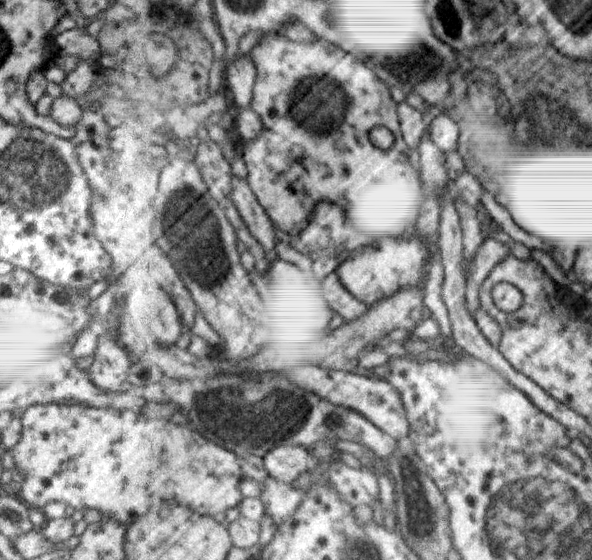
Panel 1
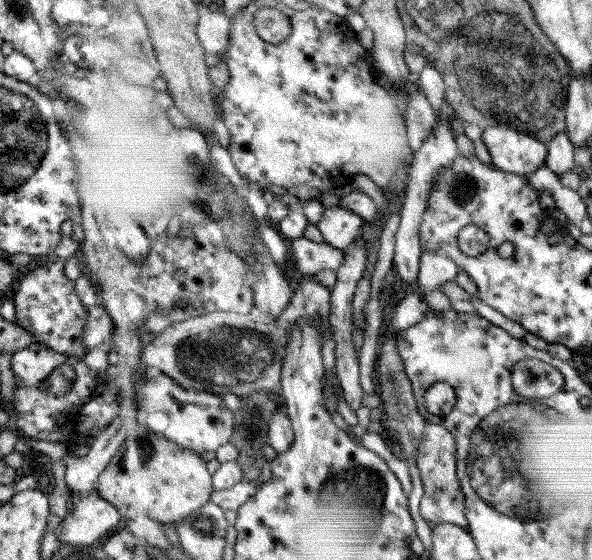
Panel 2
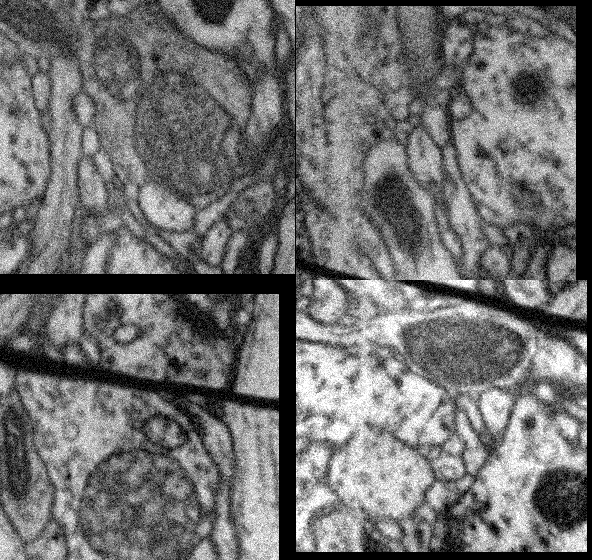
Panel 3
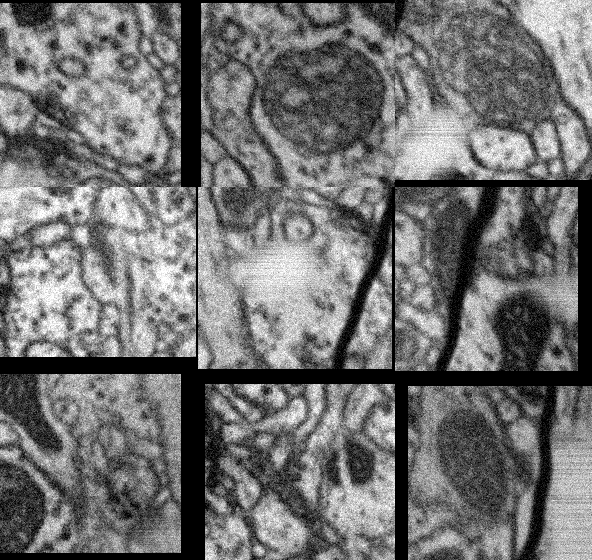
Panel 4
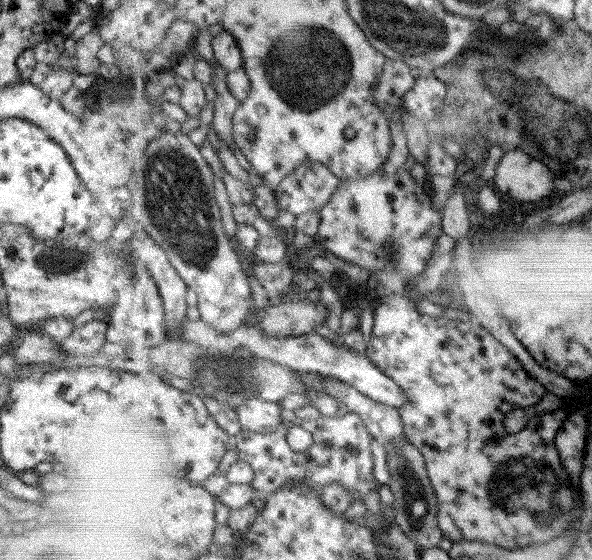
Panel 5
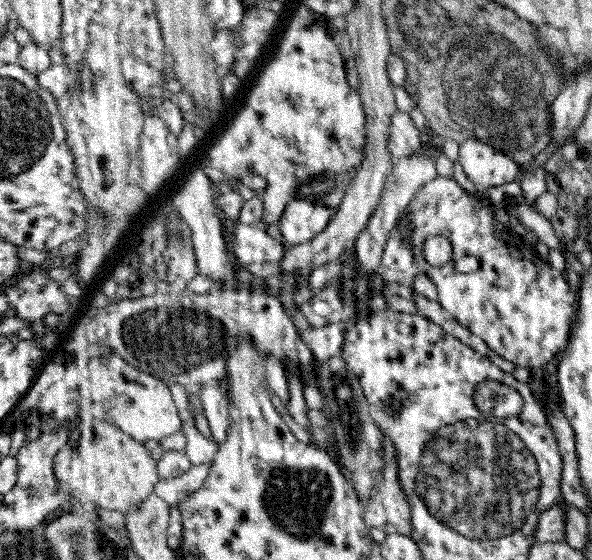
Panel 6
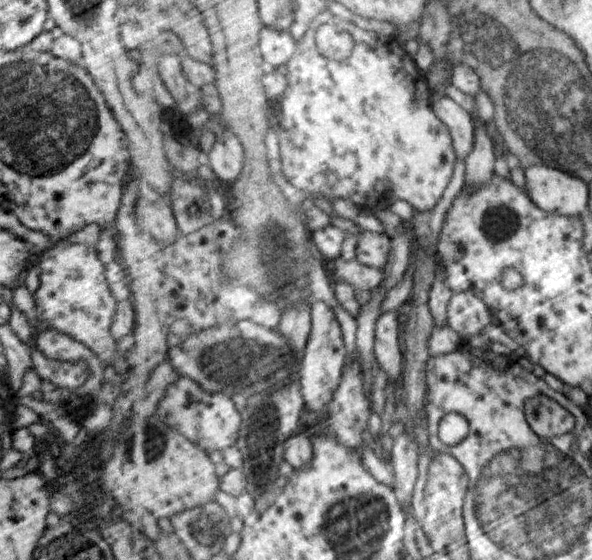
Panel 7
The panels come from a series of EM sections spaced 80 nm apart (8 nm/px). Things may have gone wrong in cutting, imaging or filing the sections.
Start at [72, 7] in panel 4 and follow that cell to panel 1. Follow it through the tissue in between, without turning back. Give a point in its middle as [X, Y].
[576, 359]

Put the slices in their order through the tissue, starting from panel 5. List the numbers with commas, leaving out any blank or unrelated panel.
5, 1, 3, 6, 2, 7, 4

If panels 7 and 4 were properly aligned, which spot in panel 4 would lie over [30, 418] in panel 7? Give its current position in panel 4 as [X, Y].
[225, 452]

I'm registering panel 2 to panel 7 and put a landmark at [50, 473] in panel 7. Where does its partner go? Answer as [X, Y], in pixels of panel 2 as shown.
[47, 489]

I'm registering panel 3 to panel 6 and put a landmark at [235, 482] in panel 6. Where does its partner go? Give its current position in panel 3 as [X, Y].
[509, 483]

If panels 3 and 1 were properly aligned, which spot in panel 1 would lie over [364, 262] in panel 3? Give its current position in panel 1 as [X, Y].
[165, 286]

